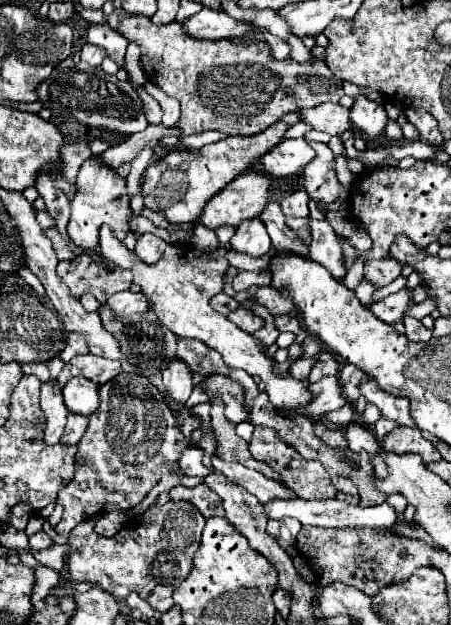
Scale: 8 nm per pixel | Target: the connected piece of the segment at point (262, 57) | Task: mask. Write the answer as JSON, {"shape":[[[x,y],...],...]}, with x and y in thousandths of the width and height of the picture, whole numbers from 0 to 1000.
{"shape":[[[275,26],[257,45],[279,64],[302,67],[310,74],[310,96],[319,118],[333,122],[333,128],[355,138],[373,154],[390,157],[404,170],[404,186],[395,195],[395,205],[408,218],[479,208],[501,218],[559,218],[594,202],[603,202],[612,192],[621,192],[639,179],[661,179],[674,173],[696,173],[718,163],[754,163],[763,154],[758,128],[741,125],[723,99],[692,90],[692,96],[665,102],[647,93],[612,96],[599,86],[599,74],[590,67],[554,67],[554,74],[528,74],[528,67],[506,64],[435,64],[421,61],[399,35],[377,38],[341,38],[328,26]]]}

